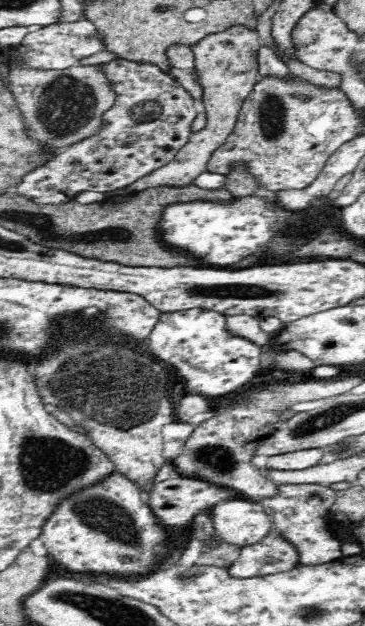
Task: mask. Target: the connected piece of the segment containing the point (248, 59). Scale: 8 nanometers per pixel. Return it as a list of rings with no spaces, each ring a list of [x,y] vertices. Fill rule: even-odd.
[[[237,25],[227,30],[207,35],[191,46],[195,55],[197,80],[203,86],[203,103],[201,110],[206,113],[207,124],[203,130],[191,133],[189,142],[164,167],[154,170],[146,177],[140,178],[122,191],[141,192],[151,187],[169,186],[186,187],[195,185],[194,180],[207,171],[210,158],[233,132],[240,108],[251,94],[255,85],[263,78],[259,73],[259,49],[263,46],[255,28]]]

